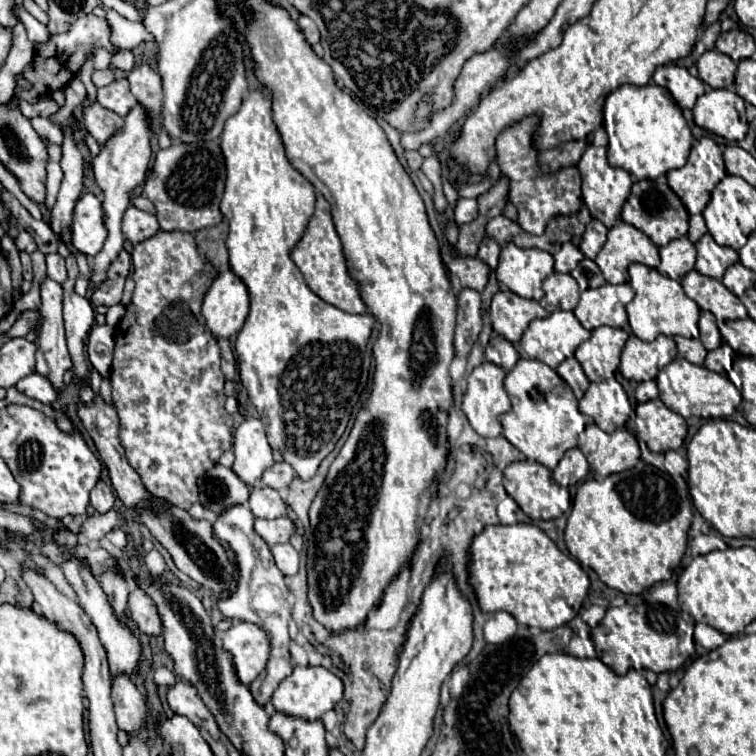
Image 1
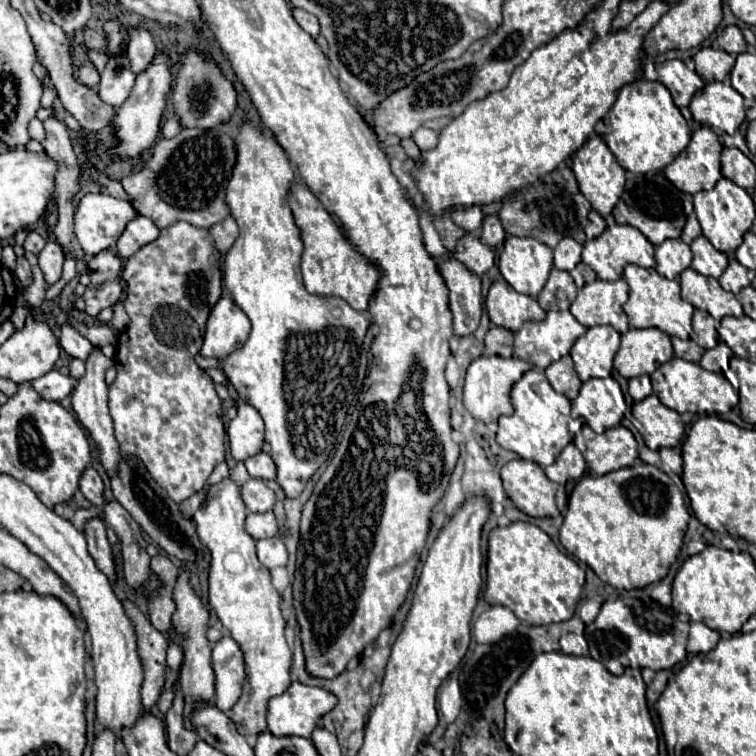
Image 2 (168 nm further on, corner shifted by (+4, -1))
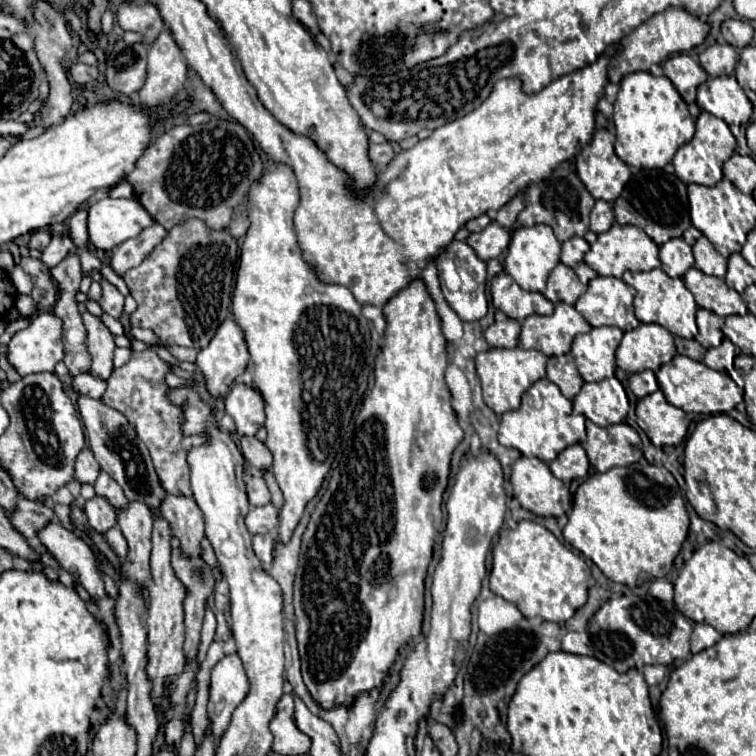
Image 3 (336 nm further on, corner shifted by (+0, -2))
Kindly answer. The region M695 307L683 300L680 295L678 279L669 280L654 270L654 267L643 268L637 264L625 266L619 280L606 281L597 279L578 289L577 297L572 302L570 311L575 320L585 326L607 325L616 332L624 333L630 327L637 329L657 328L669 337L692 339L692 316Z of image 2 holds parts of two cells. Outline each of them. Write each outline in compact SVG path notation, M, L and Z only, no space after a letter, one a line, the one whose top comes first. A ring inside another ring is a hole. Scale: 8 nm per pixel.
M637 264L625 266L622 278L629 286L628 300L625 302L623 310L629 319L630 327L657 328L669 337L682 338L683 340L693 338L692 316L696 309L681 298L678 279L666 279L658 274L654 267L643 268Z
M624 278L615 281L597 279L578 289L570 311L575 320L587 329L607 325L624 333L630 329L629 319L623 310L628 295L629 286Z

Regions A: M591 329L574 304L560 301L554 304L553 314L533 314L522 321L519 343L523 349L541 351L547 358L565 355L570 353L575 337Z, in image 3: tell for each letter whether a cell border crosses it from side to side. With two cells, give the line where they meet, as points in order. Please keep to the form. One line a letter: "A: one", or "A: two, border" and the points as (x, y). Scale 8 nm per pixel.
A: one

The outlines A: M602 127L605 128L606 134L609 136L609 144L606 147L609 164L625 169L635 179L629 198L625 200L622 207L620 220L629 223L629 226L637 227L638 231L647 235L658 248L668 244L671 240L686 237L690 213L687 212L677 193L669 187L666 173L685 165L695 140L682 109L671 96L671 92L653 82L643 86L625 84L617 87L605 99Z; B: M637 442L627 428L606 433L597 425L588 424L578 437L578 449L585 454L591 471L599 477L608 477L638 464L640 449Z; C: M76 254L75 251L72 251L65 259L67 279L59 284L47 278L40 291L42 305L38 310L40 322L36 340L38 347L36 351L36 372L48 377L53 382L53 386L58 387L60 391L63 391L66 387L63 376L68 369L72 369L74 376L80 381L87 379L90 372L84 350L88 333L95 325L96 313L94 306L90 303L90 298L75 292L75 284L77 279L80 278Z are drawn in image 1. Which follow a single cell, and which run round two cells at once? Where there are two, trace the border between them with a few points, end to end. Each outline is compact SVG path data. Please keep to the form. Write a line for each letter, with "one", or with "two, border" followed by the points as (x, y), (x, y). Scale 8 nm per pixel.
A: two, border (665, 176), (661, 174), (652, 179), (635, 180)
B: one
C: two, border (61, 284), (61, 315), (66, 347), (70, 354), (72, 368)

